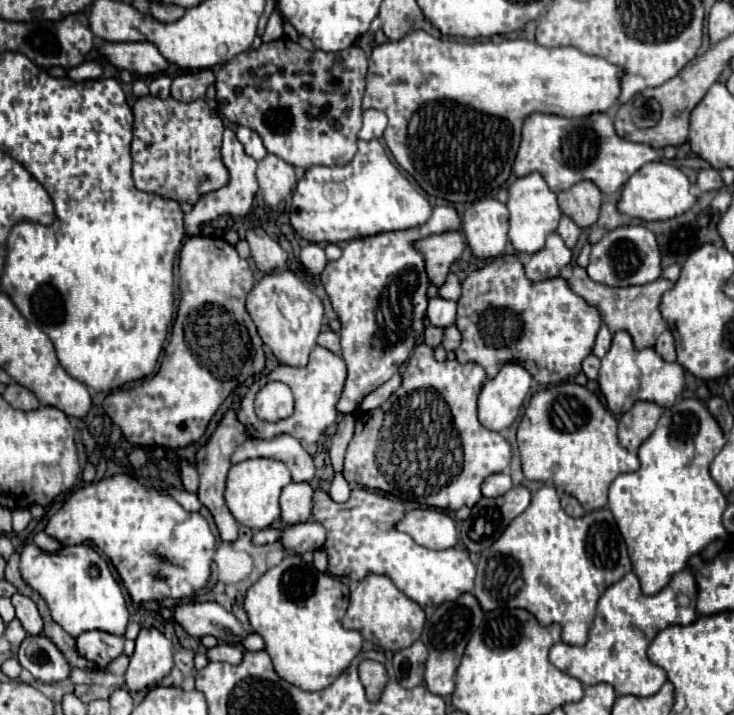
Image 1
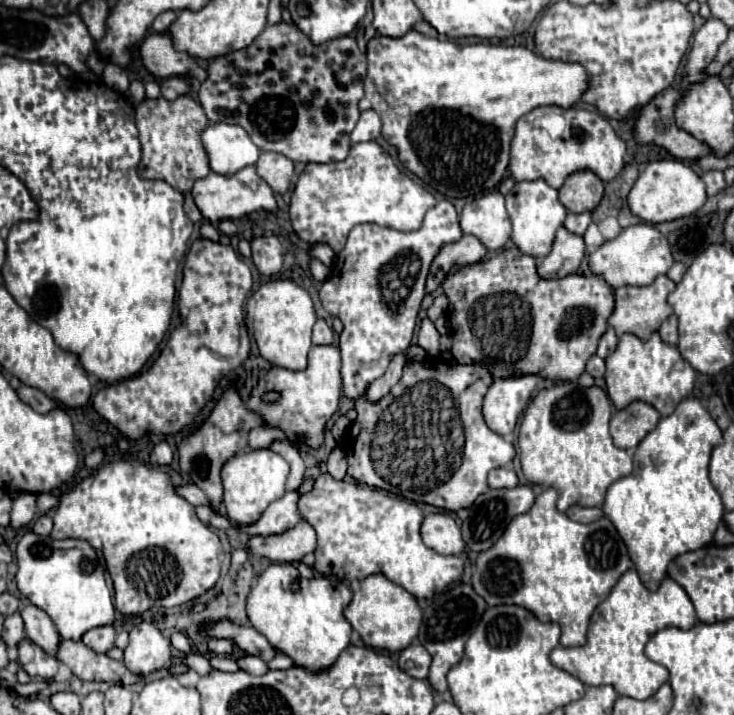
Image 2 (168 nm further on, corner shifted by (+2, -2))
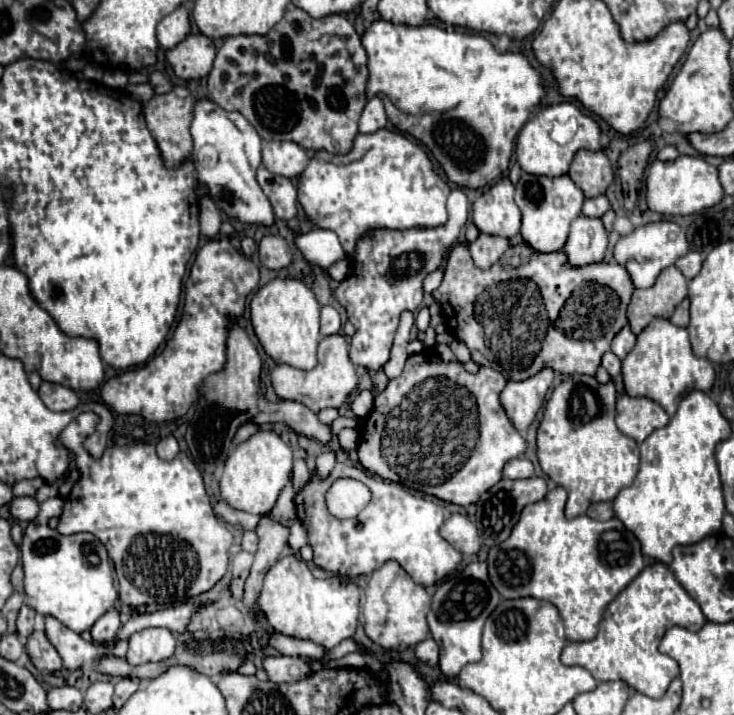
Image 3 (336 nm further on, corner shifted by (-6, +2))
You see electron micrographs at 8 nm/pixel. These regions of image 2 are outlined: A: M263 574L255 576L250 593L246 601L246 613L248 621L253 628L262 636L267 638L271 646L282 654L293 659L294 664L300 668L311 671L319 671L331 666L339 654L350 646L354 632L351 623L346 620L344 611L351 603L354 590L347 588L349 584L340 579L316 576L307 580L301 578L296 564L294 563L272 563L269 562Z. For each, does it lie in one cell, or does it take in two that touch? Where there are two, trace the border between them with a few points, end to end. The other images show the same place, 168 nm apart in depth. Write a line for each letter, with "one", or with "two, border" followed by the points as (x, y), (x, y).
A: one

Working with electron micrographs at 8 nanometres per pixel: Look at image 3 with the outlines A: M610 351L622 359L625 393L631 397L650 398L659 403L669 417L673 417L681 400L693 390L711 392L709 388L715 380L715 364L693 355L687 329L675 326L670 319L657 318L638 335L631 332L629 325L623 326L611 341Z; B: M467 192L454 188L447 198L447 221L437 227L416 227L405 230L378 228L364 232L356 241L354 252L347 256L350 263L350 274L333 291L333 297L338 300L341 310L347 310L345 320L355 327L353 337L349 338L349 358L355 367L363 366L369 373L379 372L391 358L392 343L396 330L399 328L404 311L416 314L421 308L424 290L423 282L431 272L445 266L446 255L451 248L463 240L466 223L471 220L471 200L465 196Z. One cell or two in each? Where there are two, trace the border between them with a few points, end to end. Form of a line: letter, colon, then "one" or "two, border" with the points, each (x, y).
A: two, border (636, 335), (634, 346), (621, 358)
B: one

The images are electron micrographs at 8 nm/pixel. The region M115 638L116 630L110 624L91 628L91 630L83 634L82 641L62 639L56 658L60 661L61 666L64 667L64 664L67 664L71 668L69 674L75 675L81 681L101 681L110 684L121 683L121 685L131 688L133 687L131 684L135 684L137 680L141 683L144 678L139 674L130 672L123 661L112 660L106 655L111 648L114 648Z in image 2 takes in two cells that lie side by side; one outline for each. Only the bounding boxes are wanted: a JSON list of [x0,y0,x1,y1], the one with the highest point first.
[[82,624,116,654],[56,639,144,688]]

